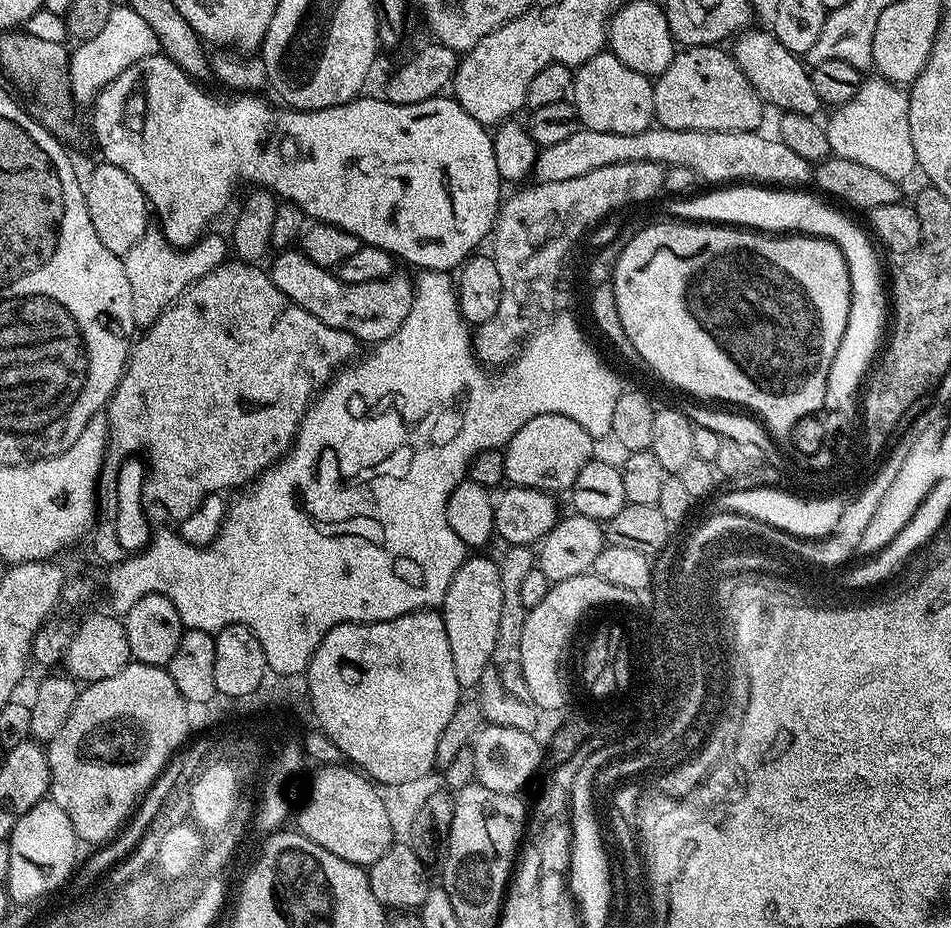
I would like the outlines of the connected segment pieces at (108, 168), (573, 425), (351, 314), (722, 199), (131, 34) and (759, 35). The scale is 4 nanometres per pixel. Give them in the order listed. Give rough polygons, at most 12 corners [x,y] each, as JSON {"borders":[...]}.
{"borders":[[[107,162],[84,184],[98,238],[123,257],[150,220],[144,191]],[[562,414],[530,418],[504,453],[509,485],[560,494],[594,438]],[[393,274],[365,284],[272,281],[326,326],[371,346],[406,322],[411,279]],[[720,186],[673,199],[684,222],[819,236],[842,250],[852,305],[830,362],[835,411],[881,351],[886,288],[869,233],[804,192]],[[114,6],[70,52],[68,87],[91,105],[118,74],[161,51],[149,23]],[[771,31],[731,45],[765,105],[815,117],[822,102],[805,61]]]}

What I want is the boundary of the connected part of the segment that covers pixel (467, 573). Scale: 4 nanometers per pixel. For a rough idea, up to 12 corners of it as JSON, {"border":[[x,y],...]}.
{"border":[[469,555],[442,615],[461,689],[489,671],[506,591],[500,565]]}

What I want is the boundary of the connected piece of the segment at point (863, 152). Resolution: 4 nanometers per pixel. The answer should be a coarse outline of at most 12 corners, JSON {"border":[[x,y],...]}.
{"border":[[865,79],[833,111],[831,155],[904,182],[918,168],[908,92]]}

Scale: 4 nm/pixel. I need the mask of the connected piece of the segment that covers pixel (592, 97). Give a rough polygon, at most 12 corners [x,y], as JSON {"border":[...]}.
{"border":[[611,50],[575,69],[585,128],[638,134],[656,118],[649,77]]}

